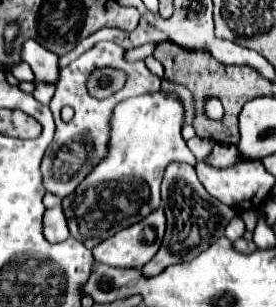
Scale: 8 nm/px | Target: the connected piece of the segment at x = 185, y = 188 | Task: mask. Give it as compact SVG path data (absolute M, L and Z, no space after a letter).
M171 164L165 170L165 178L161 184L161 198L163 198L163 208L167 214L167 232L165 232L159 252L153 256L153 260L149 260L143 266L143 274L147 276L159 274L161 270L165 270L167 266L175 262L183 262L183 260L191 260L199 256L207 246L211 246L211 242L223 236L225 226L229 224L231 218L241 216L237 214L235 208L225 206L207 194L207 190L197 180L195 168L191 164Z

